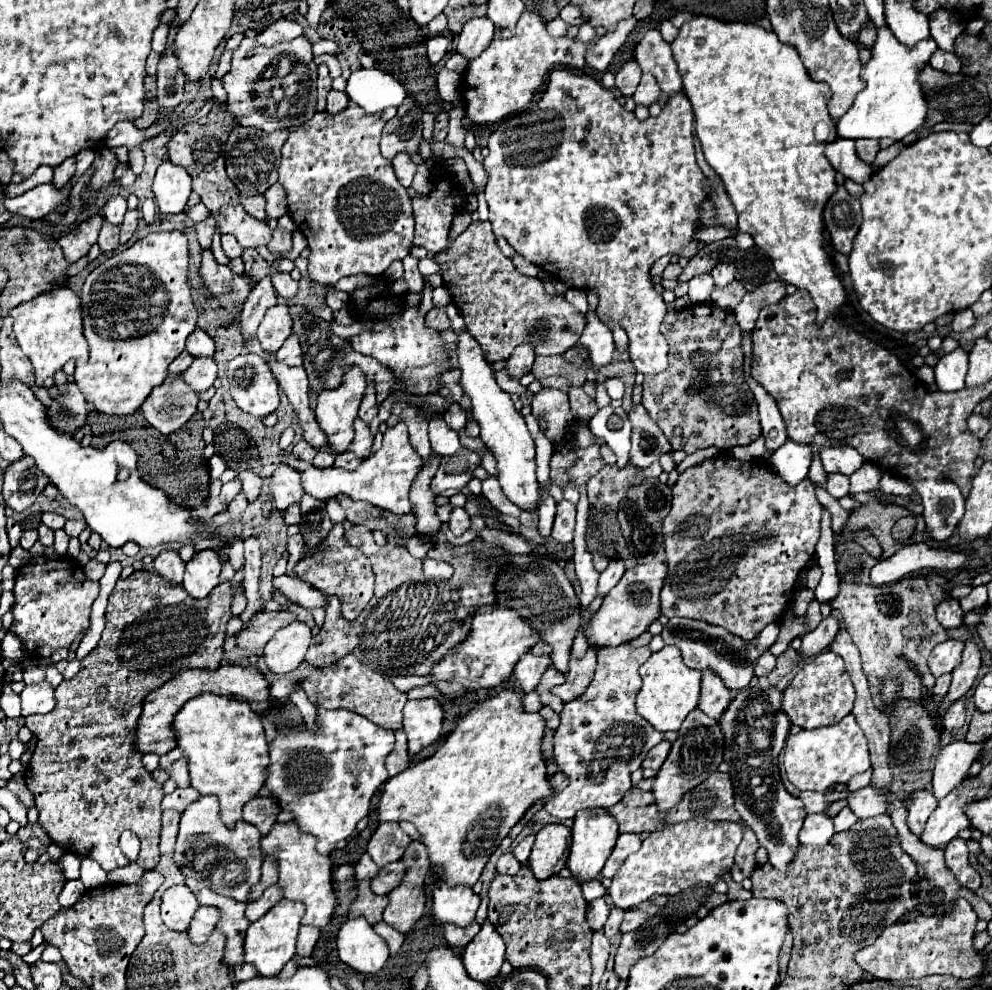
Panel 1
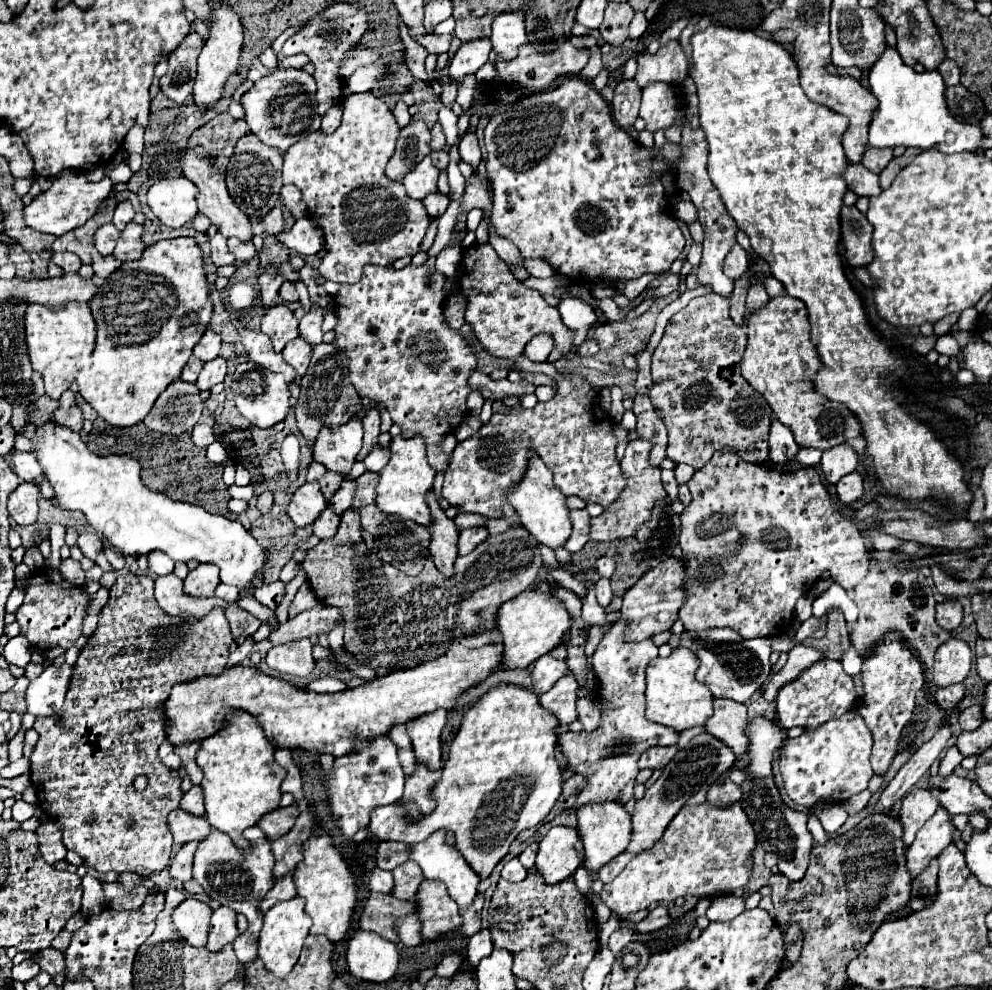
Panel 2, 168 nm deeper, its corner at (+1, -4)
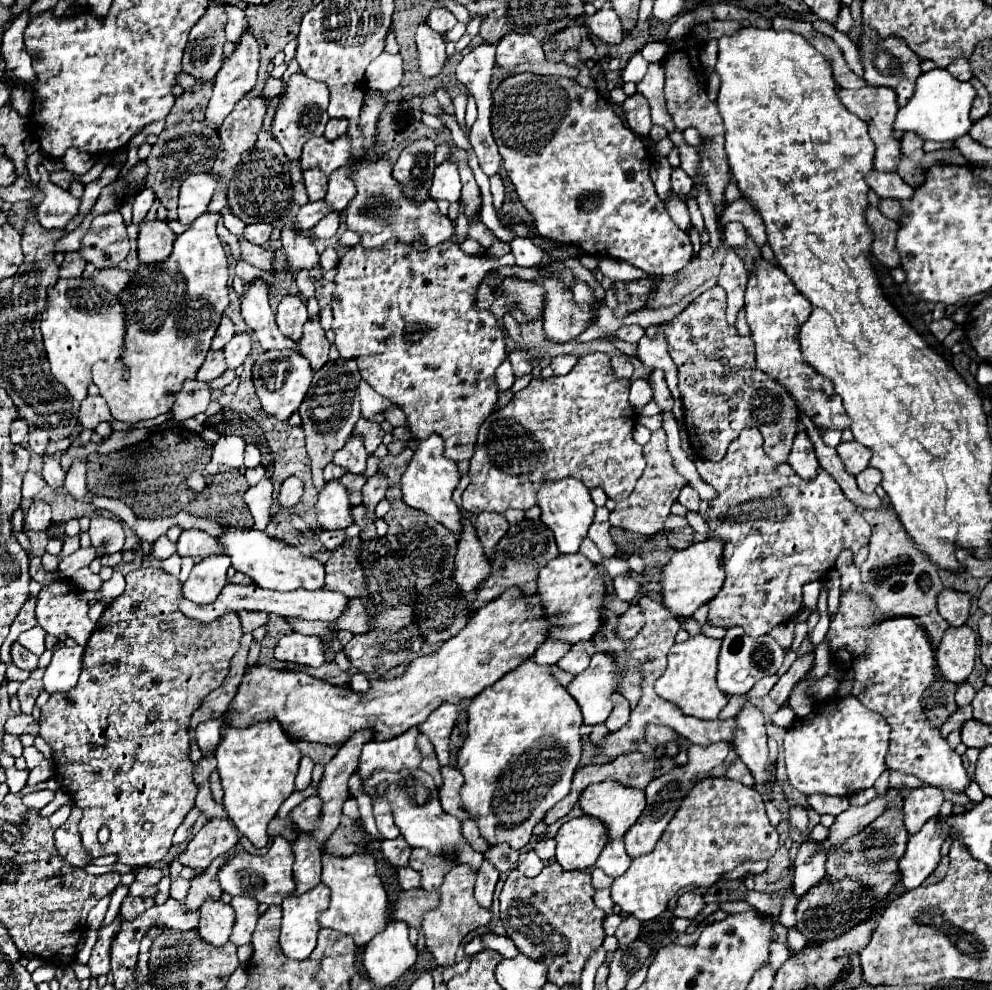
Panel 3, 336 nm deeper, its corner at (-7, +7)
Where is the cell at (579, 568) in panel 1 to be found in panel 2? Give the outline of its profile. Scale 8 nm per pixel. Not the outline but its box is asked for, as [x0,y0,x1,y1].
[596,578,614,608]

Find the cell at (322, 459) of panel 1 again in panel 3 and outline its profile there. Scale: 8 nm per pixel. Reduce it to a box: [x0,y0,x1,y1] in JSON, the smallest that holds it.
[338,473,366,505]

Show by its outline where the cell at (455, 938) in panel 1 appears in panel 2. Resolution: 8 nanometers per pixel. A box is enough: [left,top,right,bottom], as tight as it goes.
[460,894,484,936]

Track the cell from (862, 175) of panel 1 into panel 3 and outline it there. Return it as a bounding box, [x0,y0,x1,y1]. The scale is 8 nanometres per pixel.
[866,169,912,199]

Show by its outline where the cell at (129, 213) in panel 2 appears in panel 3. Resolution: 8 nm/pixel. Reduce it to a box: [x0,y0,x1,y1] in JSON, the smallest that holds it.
[132,187,154,225]

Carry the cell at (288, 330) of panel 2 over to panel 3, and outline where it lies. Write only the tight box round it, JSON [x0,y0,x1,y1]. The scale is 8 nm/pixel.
[276,295,308,341]

